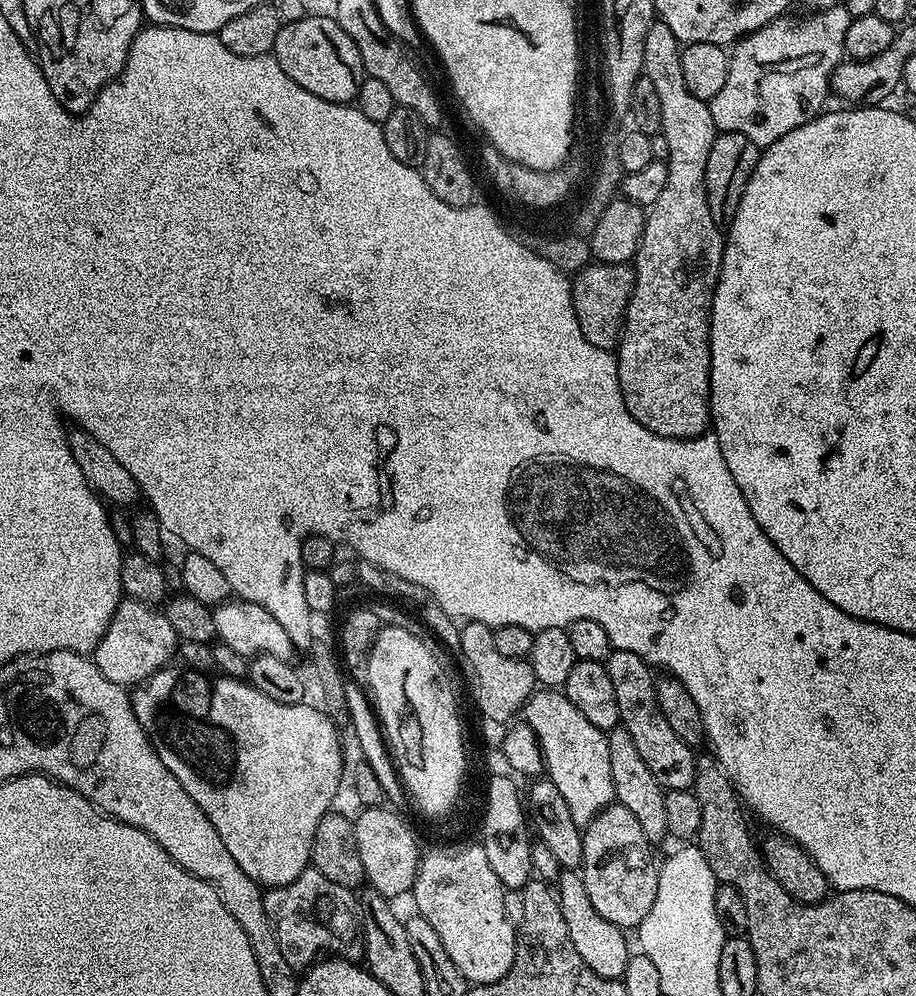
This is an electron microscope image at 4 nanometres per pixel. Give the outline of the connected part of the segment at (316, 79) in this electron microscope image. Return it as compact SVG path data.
M307 15L301 21L285 23L278 34L274 55L293 84L310 90L310 94L318 94L318 98L326 98L326 102L352 104L366 78L358 46L354 46L350 34L338 26L336 19L330 17Z

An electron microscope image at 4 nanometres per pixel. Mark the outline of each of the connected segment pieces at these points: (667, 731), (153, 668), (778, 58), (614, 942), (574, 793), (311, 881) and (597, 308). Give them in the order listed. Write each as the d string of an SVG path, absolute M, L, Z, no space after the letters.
M613 650L607 658L606 667L610 683L614 686L614 698L618 698L620 724L630 730L630 738L634 738L638 754L642 754L646 766L650 766L650 774L654 774L654 778L658 778L658 782L666 790L691 789L696 777L698 756L697 753L692 753L695 752L693 745L682 742L682 738L674 734L670 722L666 722L666 717L658 706L653 669L630 650Z
M121 599L106 634L98 642L94 659L98 670L110 682L125 686L139 686L158 670L169 667L178 652L178 637L174 626L164 617L159 607L143 604L140 600Z
M837 6L812 14L809 20L800 20L797 24L788 19L773 20L731 49L726 82L708 105L714 126L720 132L746 134L754 143L767 146L825 111L827 104L824 103L830 97L830 77L845 55L844 39L852 17Z
M572 870L560 873L560 879L555 881L554 891L562 906L562 918L566 921L566 930L570 934L570 942L574 942L574 950L582 957L582 962L607 980L620 980L626 970L626 962L630 955L625 929L614 926L614 922L606 922L598 910L594 910L590 902L590 894L586 894L583 875Z
M560 690L533 692L522 709L523 719L534 730L544 755L547 779L558 786L566 798L570 815L579 826L587 826L614 800L614 782L610 778L610 746L606 733L584 717Z
M314 867L305 868L286 886L267 889L264 905L274 938L278 938L278 946L282 946L282 954L294 970L307 969L325 954L348 954L361 939L357 893L330 882L326 874Z
M591 262L579 272L575 273L572 285L572 305L574 314L578 318L578 326L582 326L582 334L586 334L586 342L594 342L594 346L615 349L619 345L624 331L624 316L628 313L629 298L636 285L636 271L629 263L604 264Z

